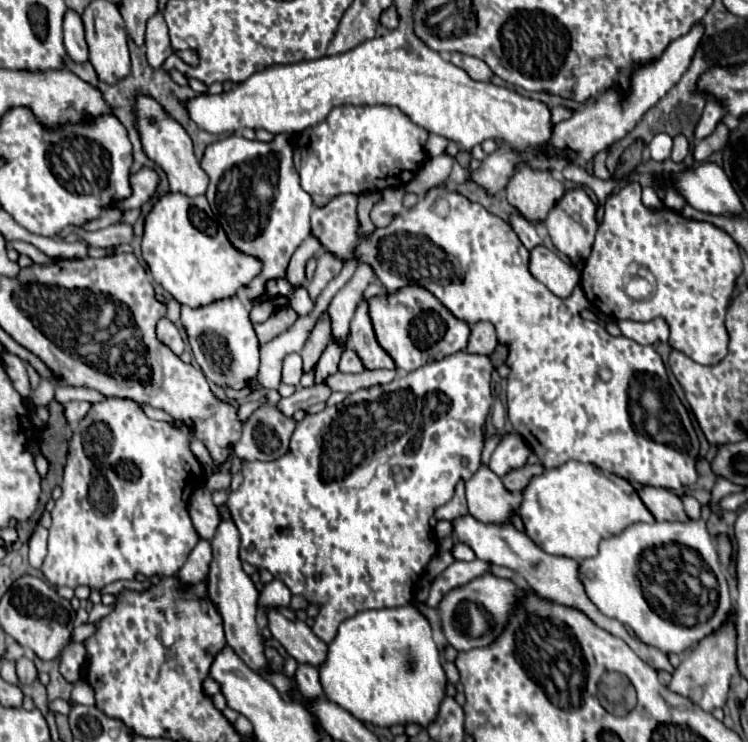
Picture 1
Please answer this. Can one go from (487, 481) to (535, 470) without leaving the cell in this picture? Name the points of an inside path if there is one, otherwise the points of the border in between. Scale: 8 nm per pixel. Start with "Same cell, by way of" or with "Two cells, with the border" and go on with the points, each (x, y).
Two cells, with the border (502, 477), (503, 484), (505, 485), (505, 488), (507, 488), (507, 490), (511, 490), (512, 493), (522, 493)

